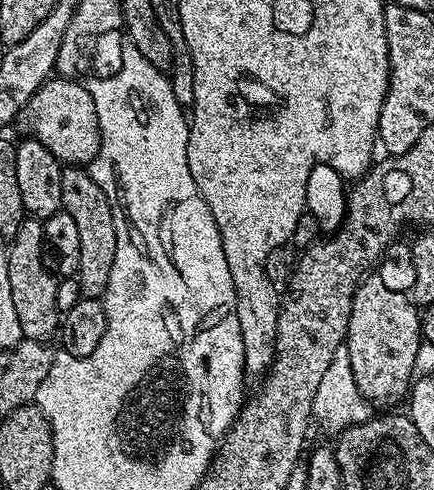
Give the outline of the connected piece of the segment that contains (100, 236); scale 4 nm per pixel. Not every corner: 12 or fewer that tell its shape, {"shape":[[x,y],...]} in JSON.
{"shape":[[62,166],[61,206],[79,233],[82,299],[115,265],[115,217],[84,166]]}

